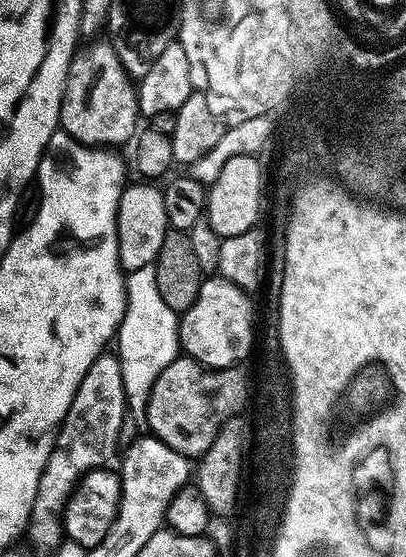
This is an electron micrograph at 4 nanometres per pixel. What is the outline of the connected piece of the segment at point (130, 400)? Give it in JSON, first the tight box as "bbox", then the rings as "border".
{"bbox":[115,265,178,431],"border":[[[153,265],[143,266],[130,272],[124,280],[126,287],[126,310],[123,313],[119,334],[115,338],[115,353],[121,365],[122,385],[125,386],[128,418],[141,431],[147,425],[149,393],[165,366],[178,358],[178,314],[161,298],[157,288],[156,271]]]}

